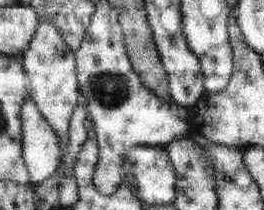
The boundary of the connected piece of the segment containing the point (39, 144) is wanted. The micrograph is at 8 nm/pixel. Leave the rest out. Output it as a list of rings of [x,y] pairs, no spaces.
[[[29,96],[20,112],[22,124],[22,156],[33,183],[45,182],[57,173],[61,148],[59,138],[37,110]]]

